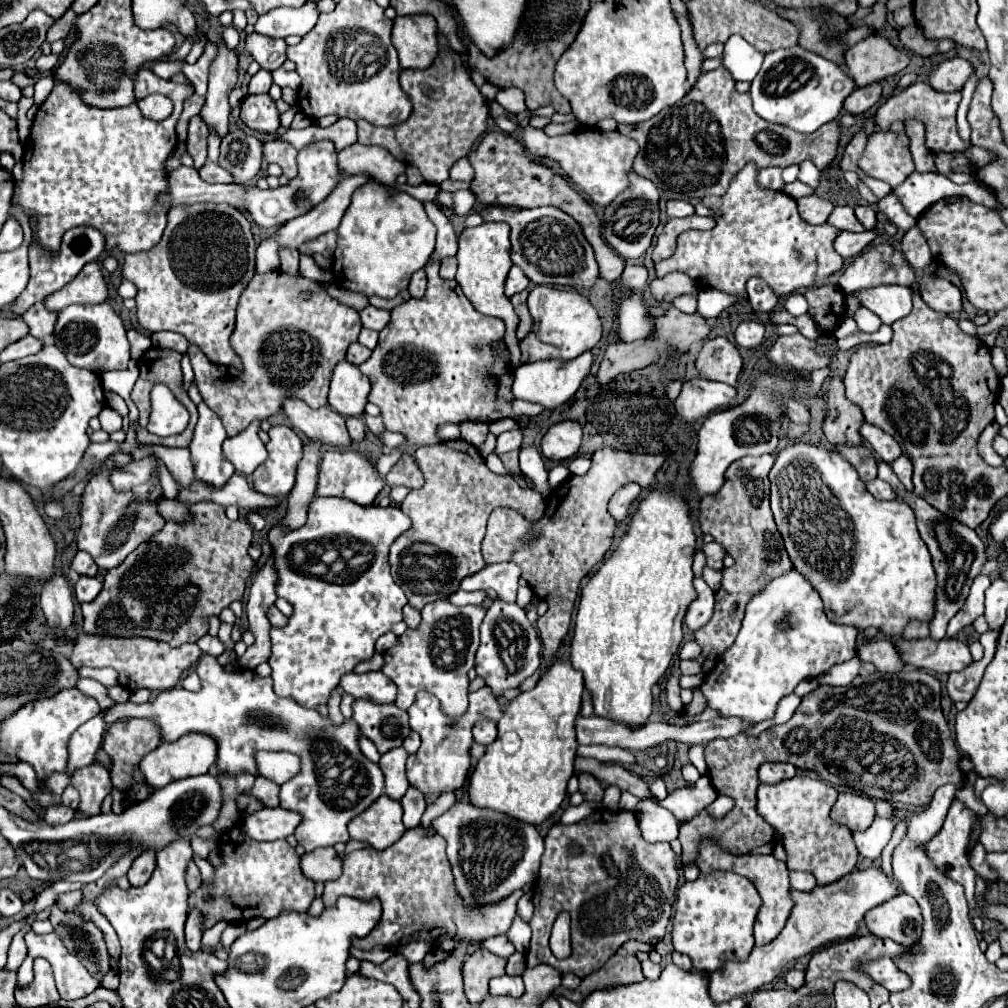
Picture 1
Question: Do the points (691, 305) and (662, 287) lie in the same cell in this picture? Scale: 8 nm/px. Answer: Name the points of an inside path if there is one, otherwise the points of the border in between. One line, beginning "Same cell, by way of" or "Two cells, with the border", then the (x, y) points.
Two cells, with the border (670, 304), (671, 302), (673, 302), (673, 300), (675, 300), (675, 298), (678, 298), (683, 294), (699, 294)

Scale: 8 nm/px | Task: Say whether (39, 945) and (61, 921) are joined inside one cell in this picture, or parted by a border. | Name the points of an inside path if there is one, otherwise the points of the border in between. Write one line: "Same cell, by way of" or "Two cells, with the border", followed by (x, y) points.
Two cells, with the border (54, 932), (59, 935), (59, 938), (62, 938), (65, 946), (82, 960), (87, 970), (100, 981)

